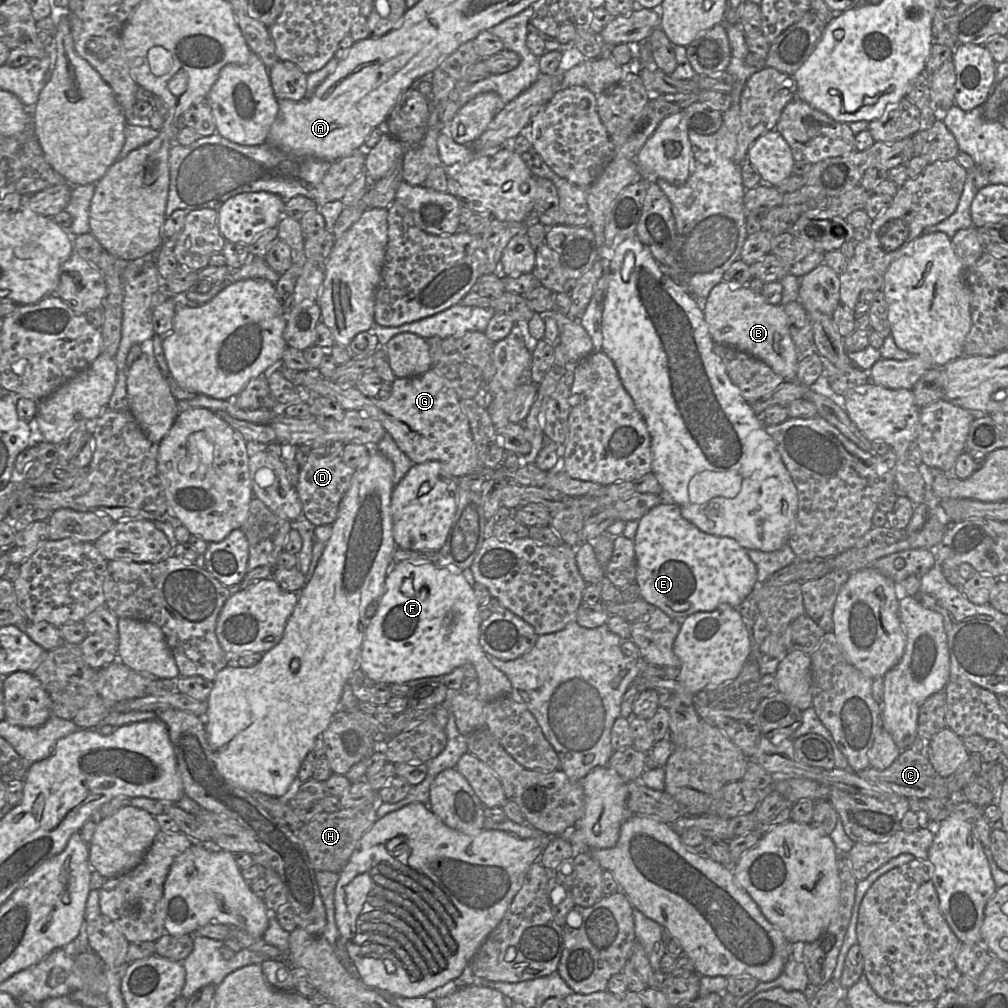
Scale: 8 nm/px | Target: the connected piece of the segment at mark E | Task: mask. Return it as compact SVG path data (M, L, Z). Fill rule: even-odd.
M660 503L639 519L634 538L636 581L641 597L669 617L682 621L697 612L710 612L721 604L737 608L751 593L757 582L757 569L747 550L736 540L701 531L681 515L675 503Z

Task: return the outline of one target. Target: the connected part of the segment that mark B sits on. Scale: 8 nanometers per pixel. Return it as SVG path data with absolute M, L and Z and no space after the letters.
M721 281L712 288L703 306L703 314L709 333L714 341L734 347L757 357L768 364L785 380L796 380L798 354L788 327L788 319L780 304L769 304L761 293L753 292L748 286L734 287Z

